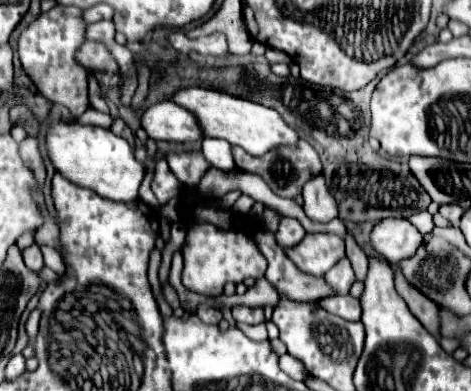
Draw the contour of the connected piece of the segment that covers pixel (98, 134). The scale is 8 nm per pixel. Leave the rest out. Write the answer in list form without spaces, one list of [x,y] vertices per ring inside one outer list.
[[[53,121],[47,129],[47,155],[57,173],[67,177],[71,183],[87,187],[101,197],[113,201],[133,201],[137,199],[139,185],[143,181],[143,163],[133,155],[129,143],[113,135],[109,129],[95,125],[81,125],[75,121]]]

